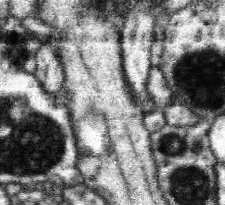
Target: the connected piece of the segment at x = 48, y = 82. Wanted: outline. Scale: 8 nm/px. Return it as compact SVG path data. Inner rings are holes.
M43 44L34 54L36 59L36 70L34 75L42 84L45 92L53 96L63 90L65 73L63 63L60 61L54 46Z

